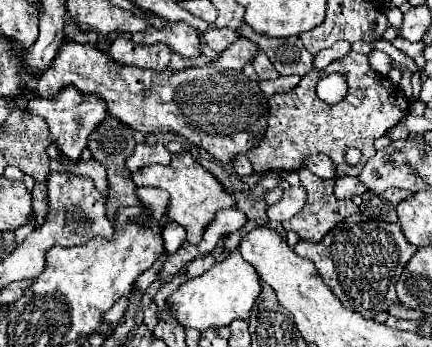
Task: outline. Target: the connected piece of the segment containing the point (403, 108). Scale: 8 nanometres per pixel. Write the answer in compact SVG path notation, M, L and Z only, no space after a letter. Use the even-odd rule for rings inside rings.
M349 51L349 55L333 61L325 69L309 71L295 89L291 89L289 93L273 95L269 99L269 105L271 117L265 131L265 141L247 153L257 173L299 171L305 157L325 153L337 163L337 177L357 175L361 173L363 163L375 153L373 141L383 137L409 113L409 101L403 95L401 87L395 85L391 79L375 73L367 61L367 55L359 55L355 51ZM331 73L343 75L349 83L347 95L335 105L323 103L315 93L315 85L319 83L319 79ZM347 147L357 147L361 151L359 165L345 163Z

